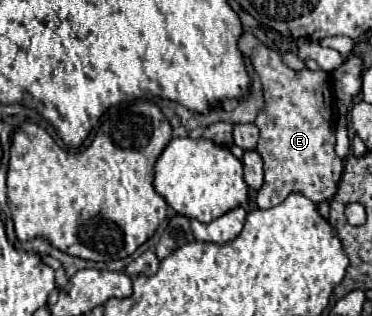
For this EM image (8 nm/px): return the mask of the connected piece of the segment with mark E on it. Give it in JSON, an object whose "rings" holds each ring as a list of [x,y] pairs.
{"rings":[[[250,33],[240,37],[238,47],[252,61],[264,91],[264,107],[256,117],[256,125],[260,129],[256,149],[264,159],[264,185],[258,191],[258,207],[276,207],[292,191],[300,191],[314,203],[332,199],[342,177],[344,163],[334,151],[336,115],[330,73],[310,69],[294,71],[282,61],[278,51],[268,49]]]}

